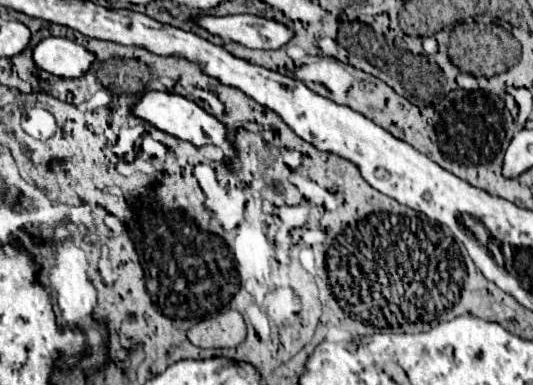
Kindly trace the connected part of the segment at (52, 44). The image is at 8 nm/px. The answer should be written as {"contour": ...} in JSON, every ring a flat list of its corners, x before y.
{"contour":[[44,38,32,50,34,64,58,78,80,78,88,72,94,62,94,56,84,50,84,46,68,38]]}

